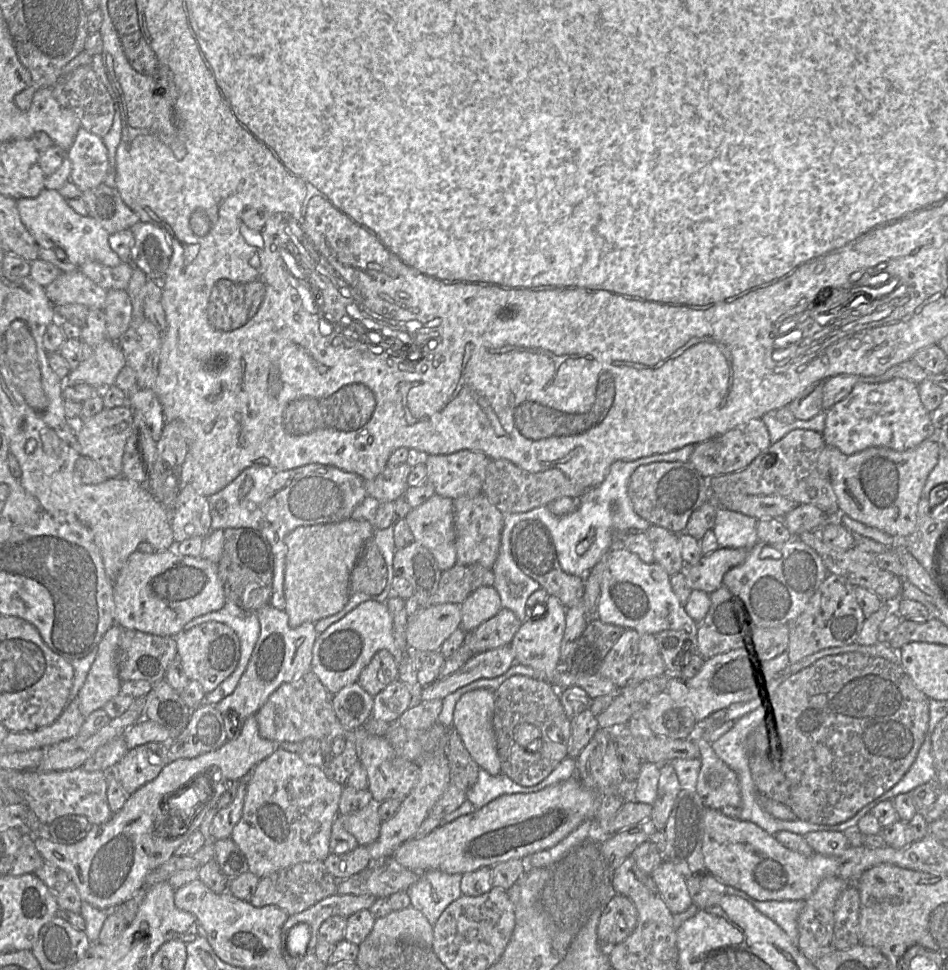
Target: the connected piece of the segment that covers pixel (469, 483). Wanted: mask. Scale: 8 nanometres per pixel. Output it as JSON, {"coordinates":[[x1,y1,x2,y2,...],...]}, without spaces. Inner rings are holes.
{"coordinates":[[463,449,451,454,429,455,425,466,435,494,450,499,483,493,490,458,482,452]]}

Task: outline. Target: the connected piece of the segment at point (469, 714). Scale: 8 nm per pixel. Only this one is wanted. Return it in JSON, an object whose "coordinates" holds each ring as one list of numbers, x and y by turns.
{"coordinates":[[476,689,462,695,456,703,451,727,459,734,464,746,479,767,491,775,498,775,501,773,501,764,492,725,495,704,494,692,489,689]]}

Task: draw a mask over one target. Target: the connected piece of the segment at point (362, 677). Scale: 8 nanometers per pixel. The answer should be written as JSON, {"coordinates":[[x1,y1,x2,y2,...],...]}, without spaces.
{"coordinates":[[381,649,361,671,357,683,370,695,375,696,398,678,398,671,398,655]]}

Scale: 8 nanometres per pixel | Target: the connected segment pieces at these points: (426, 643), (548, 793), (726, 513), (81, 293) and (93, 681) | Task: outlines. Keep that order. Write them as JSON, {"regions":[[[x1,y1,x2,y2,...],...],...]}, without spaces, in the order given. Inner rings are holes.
{"regions":[[[442,603,418,610,407,618,406,638,412,651,436,651,461,627,460,604]],[[571,777,537,792,504,794,473,813,438,826,423,838,407,840,392,853,391,859,415,873,440,870,448,874,464,874,482,867,493,867,510,859,522,859,557,845,582,822,592,820,598,808,598,798,598,794,586,788,577,777]],[[718,506,713,531,720,548,747,548,752,550,759,542,758,519]],[[61,272,52,283,45,287,48,299,55,307,66,304,82,304,88,309,104,310,107,291,83,272]],[[114,624,105,633,97,646,97,657,77,694,79,708,85,718,93,711,104,708,107,702,121,693,123,681,117,664,121,630,119,625]]]}

